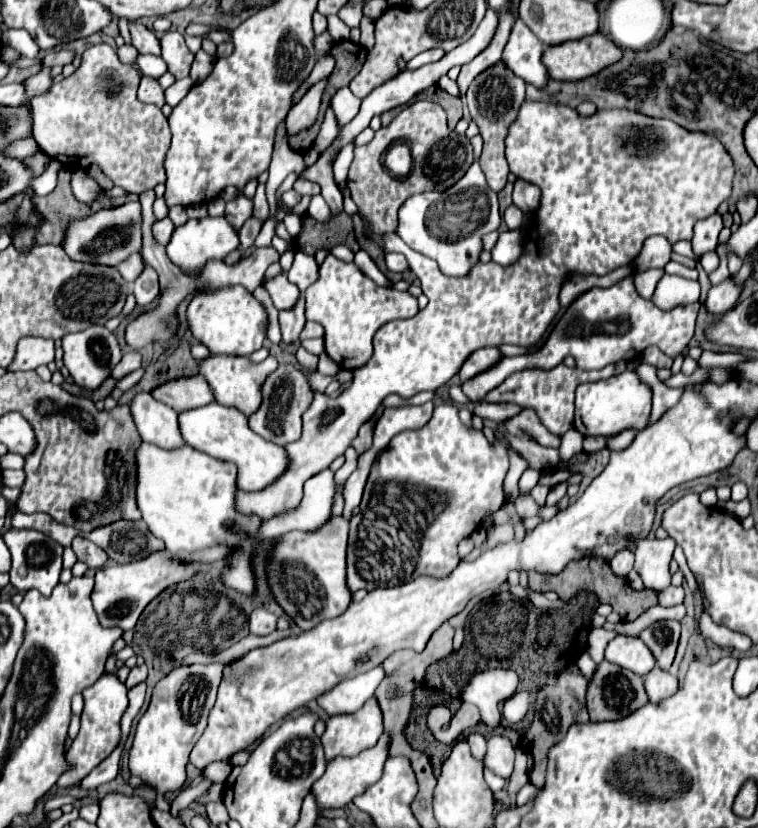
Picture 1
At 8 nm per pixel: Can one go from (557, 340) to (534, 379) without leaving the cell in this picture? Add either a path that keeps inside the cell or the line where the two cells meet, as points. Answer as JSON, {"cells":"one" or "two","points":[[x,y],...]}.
{"cells":"two","points":[[484,401],[485,396],[491,390],[495,390],[509,376],[517,372],[532,369],[552,370],[563,363]]}

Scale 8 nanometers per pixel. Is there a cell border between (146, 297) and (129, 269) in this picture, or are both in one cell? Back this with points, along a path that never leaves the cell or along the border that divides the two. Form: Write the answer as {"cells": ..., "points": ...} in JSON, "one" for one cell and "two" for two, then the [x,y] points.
{"cells":"two","points":[[131,284],[134,283],[134,281],[142,274],[142,271],[144,270],[144,267],[146,265]]}

